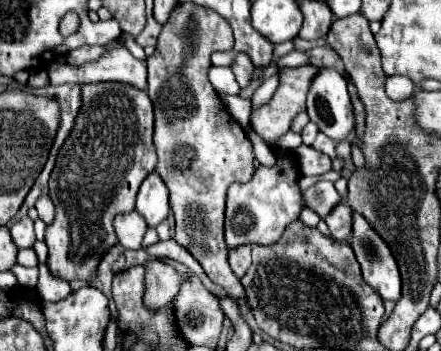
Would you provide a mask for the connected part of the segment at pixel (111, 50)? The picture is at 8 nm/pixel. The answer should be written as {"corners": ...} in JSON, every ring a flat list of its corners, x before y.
{"corners":[[115,40,105,44,105,54,81,66,73,64,49,64,51,84,89,84,89,82,127,82,137,88,145,88,147,82,147,60,133,58,133,54,119,46]]}

